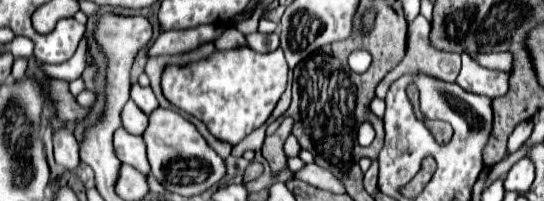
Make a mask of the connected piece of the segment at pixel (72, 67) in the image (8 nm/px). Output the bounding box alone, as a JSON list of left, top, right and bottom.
[40,37,87,83]

